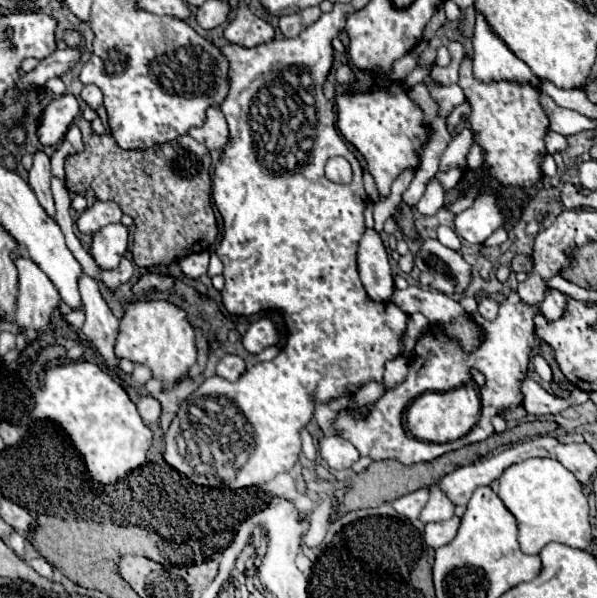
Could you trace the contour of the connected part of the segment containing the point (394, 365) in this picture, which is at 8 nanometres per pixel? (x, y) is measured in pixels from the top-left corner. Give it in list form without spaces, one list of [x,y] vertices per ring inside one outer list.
[[[395,357],[391,361],[385,363],[385,377],[383,377],[383,385],[385,389],[389,389],[391,385],[397,385],[399,381],[403,381],[403,377],[407,375],[407,363],[403,357]]]

